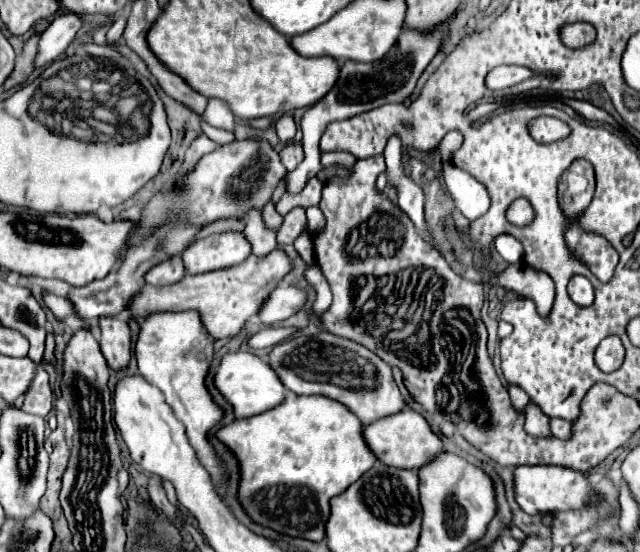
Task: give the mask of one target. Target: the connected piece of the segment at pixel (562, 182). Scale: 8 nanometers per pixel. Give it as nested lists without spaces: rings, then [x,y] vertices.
[[[574,160],[570,168],[558,180],[558,196],[560,208],[564,208],[564,216],[576,218],[580,216],[588,204],[592,202],[596,188],[594,168],[588,160]]]

